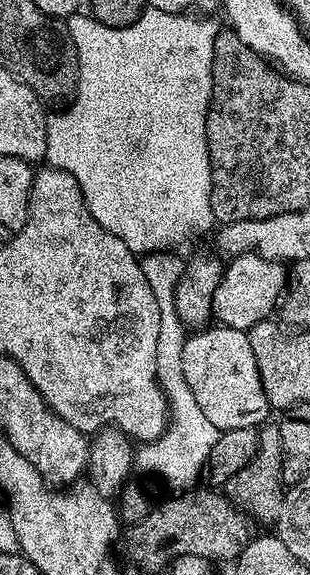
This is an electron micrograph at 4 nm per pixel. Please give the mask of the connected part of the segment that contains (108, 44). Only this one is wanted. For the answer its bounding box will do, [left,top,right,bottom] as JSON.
[45,35,218,257]

